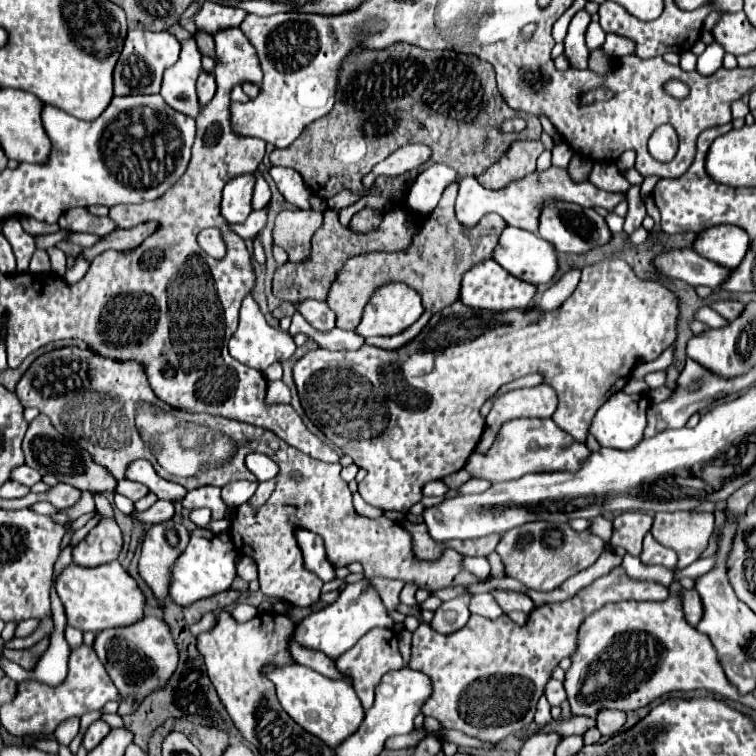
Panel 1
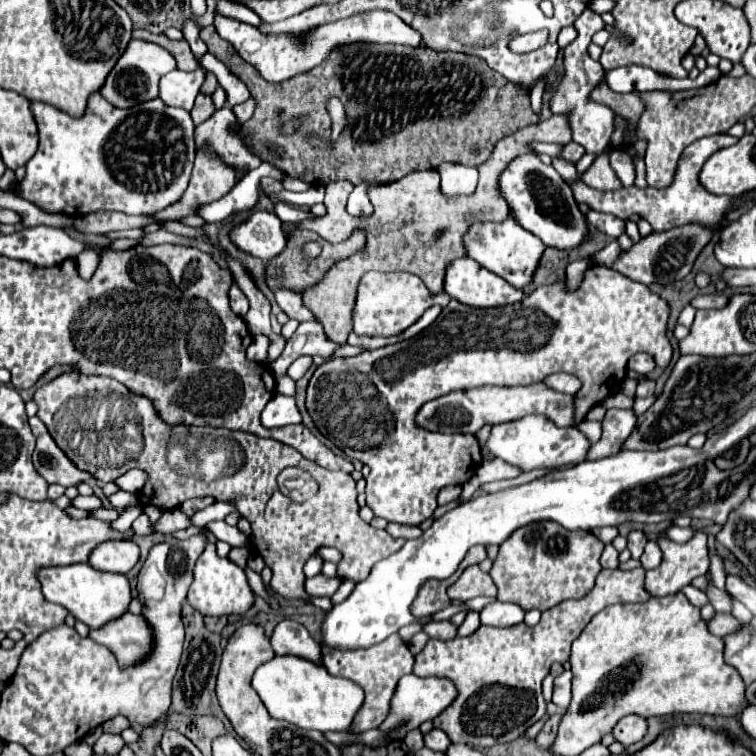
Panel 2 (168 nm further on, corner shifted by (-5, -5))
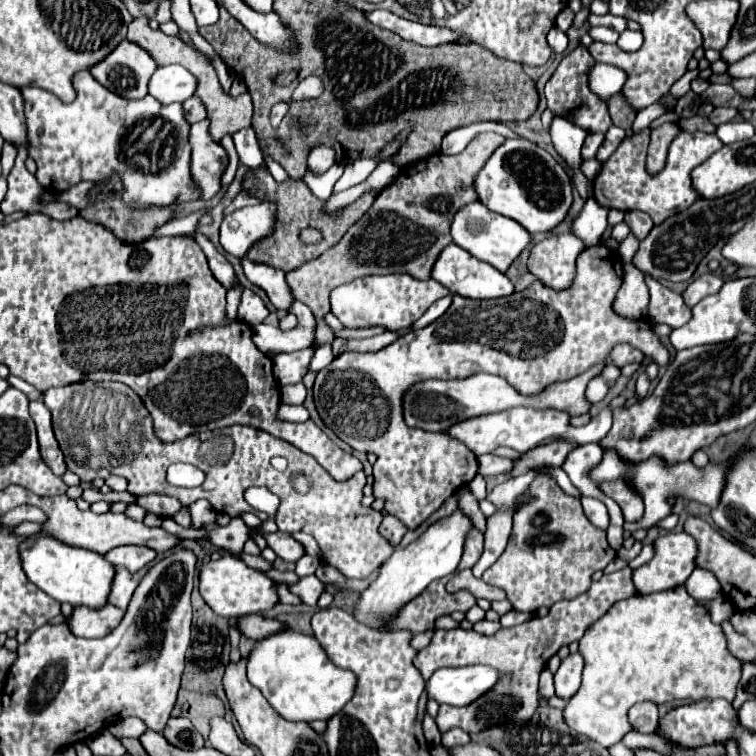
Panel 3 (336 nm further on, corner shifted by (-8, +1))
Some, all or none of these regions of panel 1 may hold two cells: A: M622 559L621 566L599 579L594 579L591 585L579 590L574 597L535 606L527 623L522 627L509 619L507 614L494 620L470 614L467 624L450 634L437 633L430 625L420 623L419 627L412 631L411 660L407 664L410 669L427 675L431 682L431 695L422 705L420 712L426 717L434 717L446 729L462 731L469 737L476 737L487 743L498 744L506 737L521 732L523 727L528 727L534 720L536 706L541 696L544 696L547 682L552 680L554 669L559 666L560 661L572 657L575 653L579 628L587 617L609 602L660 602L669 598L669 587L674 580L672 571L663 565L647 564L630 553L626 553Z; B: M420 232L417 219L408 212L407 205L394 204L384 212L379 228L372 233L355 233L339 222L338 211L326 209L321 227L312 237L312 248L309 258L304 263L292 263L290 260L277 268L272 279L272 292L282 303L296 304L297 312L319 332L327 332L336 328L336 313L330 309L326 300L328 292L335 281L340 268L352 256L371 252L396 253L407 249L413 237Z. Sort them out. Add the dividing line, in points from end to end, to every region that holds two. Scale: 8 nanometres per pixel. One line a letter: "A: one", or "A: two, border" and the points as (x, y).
A: two, border (620, 566), (631, 578), (653, 580), (668, 587)
B: two, border (325, 302), (306, 298), (296, 304)

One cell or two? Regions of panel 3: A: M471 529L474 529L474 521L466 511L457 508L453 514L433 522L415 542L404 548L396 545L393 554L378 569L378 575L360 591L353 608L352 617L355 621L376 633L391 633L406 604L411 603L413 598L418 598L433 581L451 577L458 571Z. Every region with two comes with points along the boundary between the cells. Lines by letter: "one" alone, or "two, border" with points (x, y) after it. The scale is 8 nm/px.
A: one

